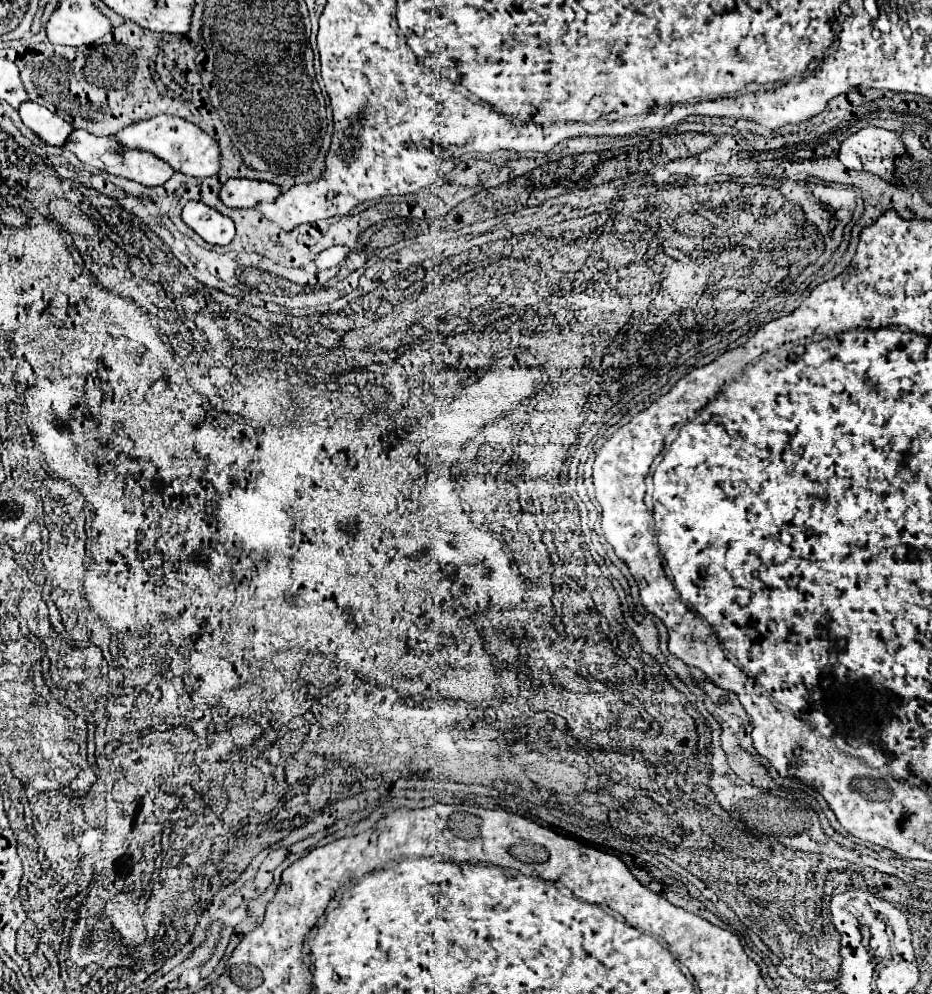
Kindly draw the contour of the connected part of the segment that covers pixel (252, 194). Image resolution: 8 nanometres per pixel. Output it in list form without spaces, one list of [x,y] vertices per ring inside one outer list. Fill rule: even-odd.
[[[228,179],[218,197],[226,207],[252,207],[260,201],[274,201],[282,191],[278,185],[252,179]]]

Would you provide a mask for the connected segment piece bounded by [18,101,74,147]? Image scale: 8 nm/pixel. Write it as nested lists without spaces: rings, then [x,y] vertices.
[[[24,101],[18,109],[22,123],[32,129],[46,145],[64,145],[68,135],[72,133],[72,125],[62,121],[60,117],[56,117],[54,113],[50,113],[46,107],[32,103],[32,101]]]

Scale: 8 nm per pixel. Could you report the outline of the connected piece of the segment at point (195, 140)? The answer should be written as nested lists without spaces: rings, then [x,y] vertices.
[[[158,115],[152,119],[130,123],[116,135],[110,135],[110,139],[114,139],[124,149],[140,149],[154,153],[154,157],[166,161],[174,171],[180,171],[190,177],[212,177],[220,171],[218,143],[210,135],[206,135],[200,127],[174,115]]]

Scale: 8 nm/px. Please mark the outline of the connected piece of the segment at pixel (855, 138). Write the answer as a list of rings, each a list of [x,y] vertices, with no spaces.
[[[866,127],[840,143],[838,157],[848,169],[870,171],[894,183],[894,157],[902,153],[904,145],[898,133],[878,127]]]

